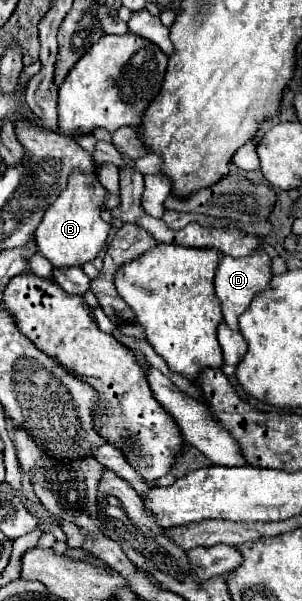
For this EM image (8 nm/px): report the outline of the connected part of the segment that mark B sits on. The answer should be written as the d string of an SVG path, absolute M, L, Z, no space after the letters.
M72 172L68 178L68 186L56 202L48 208L44 214L44 220L36 228L36 246L38 252L54 266L54 268L72 268L72 266L82 266L98 256L98 252L104 248L110 224L102 220L102 204L104 204L106 190L98 182L96 174L82 174L82 172Z

